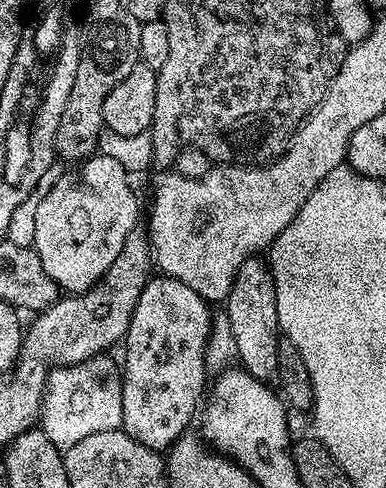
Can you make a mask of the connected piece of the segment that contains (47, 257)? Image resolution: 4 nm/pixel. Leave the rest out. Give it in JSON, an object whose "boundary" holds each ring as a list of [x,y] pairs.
{"boundary":[[[93,154],[88,157],[87,160],[77,163],[73,172],[57,175],[54,186],[50,190],[49,194],[39,203],[37,213],[34,219],[34,247],[38,258],[42,258],[42,266],[46,270],[46,274],[50,274],[50,278],[54,278],[54,282],[61,290],[68,294],[79,294],[87,292],[89,288],[92,288],[99,280],[104,279],[104,275],[110,266],[114,266],[114,262],[118,258],[118,254],[122,251],[122,242],[126,242],[126,238],[131,232],[138,227],[138,221],[136,220],[140,216],[140,204],[136,201],[136,192],[132,189],[130,181],[130,173],[124,169],[122,162],[114,162],[114,158],[109,156],[102,156],[99,154]]]}

